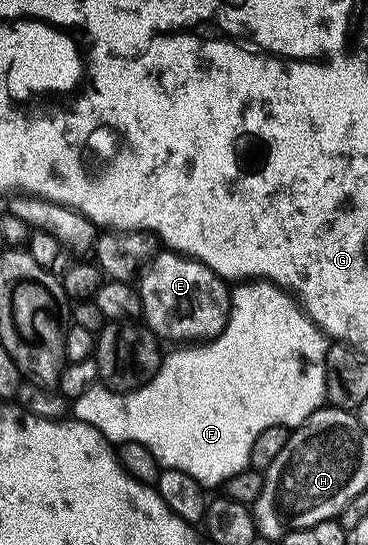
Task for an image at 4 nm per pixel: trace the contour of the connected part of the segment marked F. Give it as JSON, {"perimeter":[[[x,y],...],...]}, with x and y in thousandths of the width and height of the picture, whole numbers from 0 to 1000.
{"perimeter":[[[655,516],[630,528],[622,545],[622,587],[611,591],[592,615],[582,615],[565,626],[538,628],[533,633],[492,633],[484,644],[470,644],[446,653],[438,673],[421,684],[421,692],[405,703],[389,705],[367,717],[334,717],[321,721],[310,712],[283,706],[258,706],[236,714],[215,730],[196,734],[196,767],[226,772],[258,787],[274,791],[283,806],[293,806],[299,815],[321,813],[375,813],[402,824],[429,846],[440,859],[465,864],[495,864],[508,868],[508,875],[530,875],[530,883],[543,886],[549,895],[598,895],[639,868],[668,862],[677,857],[682,839],[682,817],[693,817],[693,802],[715,794],[715,787],[739,783],[783,783],[788,787],[810,783],[818,776],[845,765],[867,749],[886,745],[883,728],[883,657],[894,646],[897,624],[880,607],[829,576],[815,556],[788,536],[769,527],[755,527],[750,519],[728,516]]]}

